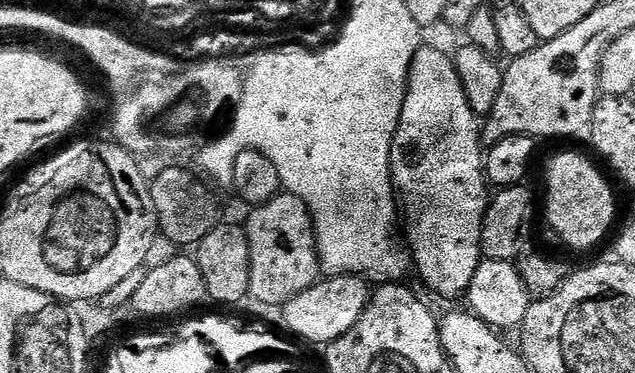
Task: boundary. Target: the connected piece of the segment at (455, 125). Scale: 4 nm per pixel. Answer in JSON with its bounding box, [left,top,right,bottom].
[392,47,490,297]

